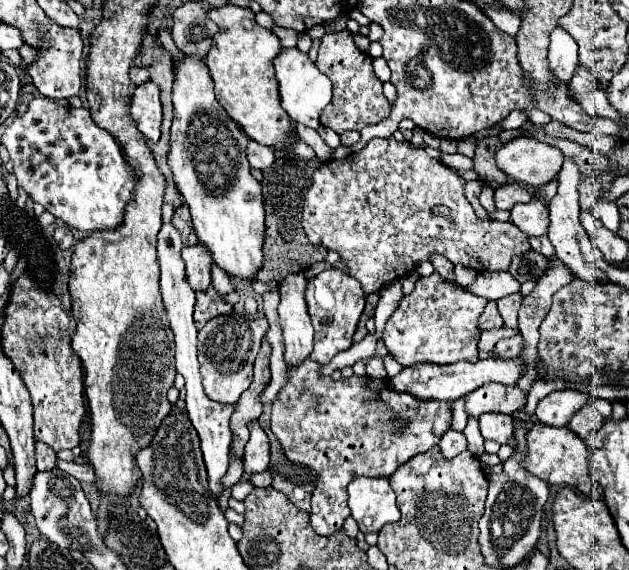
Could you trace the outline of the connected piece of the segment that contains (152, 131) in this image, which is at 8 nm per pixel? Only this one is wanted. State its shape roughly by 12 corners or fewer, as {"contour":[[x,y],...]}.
{"contour":[[145,82],[131,98],[139,132],[159,142],[159,86]]}

